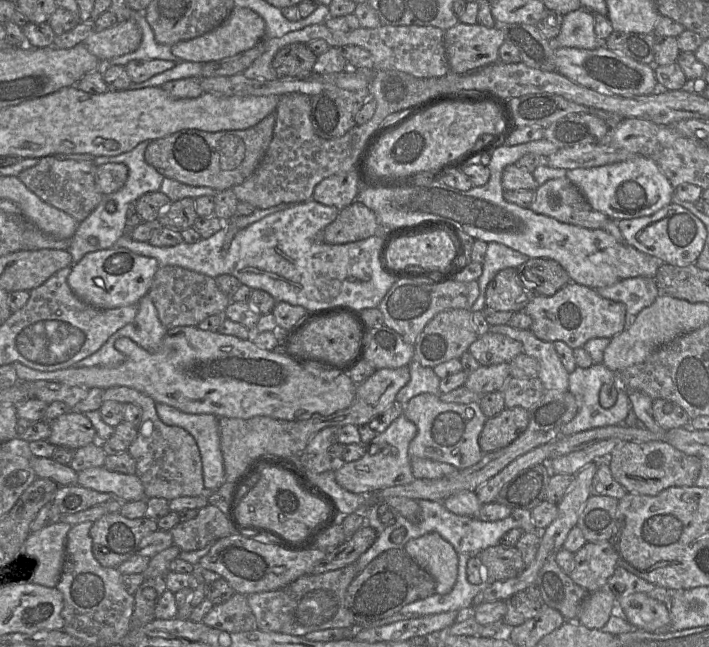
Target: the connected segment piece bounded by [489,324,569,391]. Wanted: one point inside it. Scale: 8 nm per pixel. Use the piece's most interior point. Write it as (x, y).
(551, 372)

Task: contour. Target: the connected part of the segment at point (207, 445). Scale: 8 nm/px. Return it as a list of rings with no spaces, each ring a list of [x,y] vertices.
[[[163,403],[155,404],[160,420],[168,426],[178,426],[195,439],[199,448],[205,492],[223,485],[225,471],[220,448],[219,418],[212,414],[190,414]]]

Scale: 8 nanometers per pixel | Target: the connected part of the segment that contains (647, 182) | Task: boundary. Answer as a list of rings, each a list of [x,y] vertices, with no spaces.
[[[642,155],[598,167],[569,169],[566,177],[581,191],[593,209],[615,221],[652,215],[670,204],[674,195],[674,187],[656,162]]]

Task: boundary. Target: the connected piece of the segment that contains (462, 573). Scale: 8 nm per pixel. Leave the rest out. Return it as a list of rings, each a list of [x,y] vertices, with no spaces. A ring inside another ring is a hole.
[[[458,554],[457,580],[448,594],[433,594],[422,600],[404,606],[401,613],[416,613],[414,615],[428,616],[443,612],[458,612],[461,616],[472,616],[474,598],[484,585],[474,585],[467,578],[467,562],[471,555]]]

